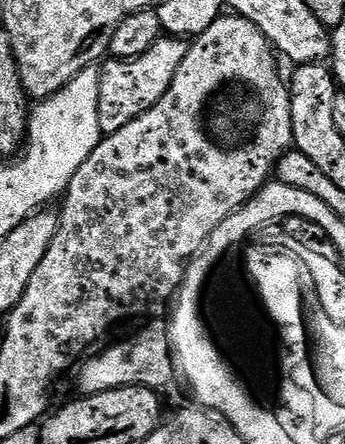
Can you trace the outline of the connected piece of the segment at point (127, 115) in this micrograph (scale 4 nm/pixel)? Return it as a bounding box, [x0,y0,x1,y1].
[98,37,190,136]

